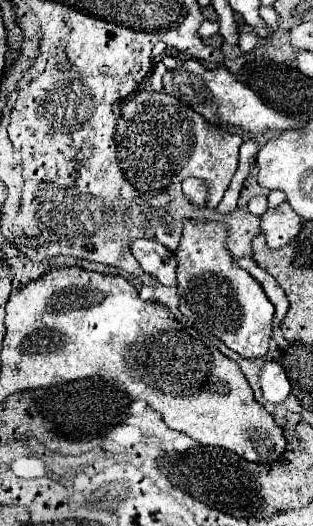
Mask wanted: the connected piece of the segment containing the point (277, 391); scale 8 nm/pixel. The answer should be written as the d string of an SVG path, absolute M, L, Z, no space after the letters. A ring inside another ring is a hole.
M271 361L271 363L265 363L261 367L261 381L259 381L261 389L263 389L263 397L271 403L281 403L287 399L287 395L291 393L291 383L285 375L285 369Z

